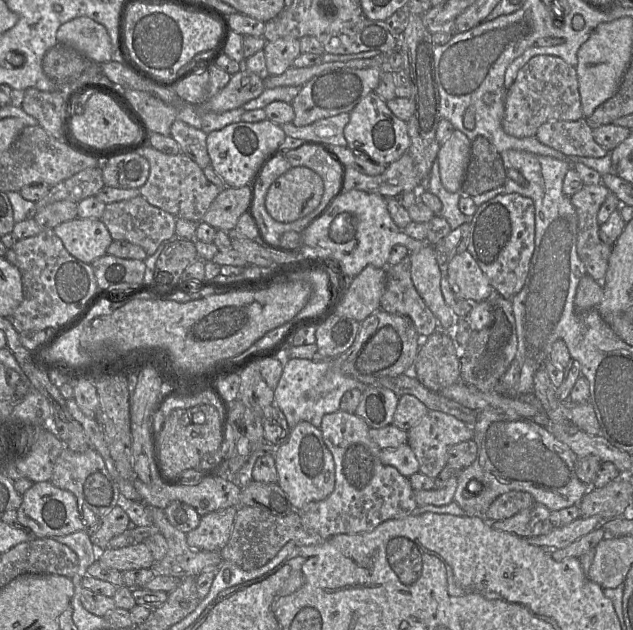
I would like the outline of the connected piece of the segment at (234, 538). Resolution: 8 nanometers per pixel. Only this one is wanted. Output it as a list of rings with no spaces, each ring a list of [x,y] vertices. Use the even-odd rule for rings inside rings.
[[[240,505],[237,507],[232,531],[227,544],[221,549],[223,560],[229,561],[244,570],[254,570],[267,564],[288,542],[296,546],[316,545],[326,539],[318,534],[308,533],[297,510],[277,516],[258,507]]]

